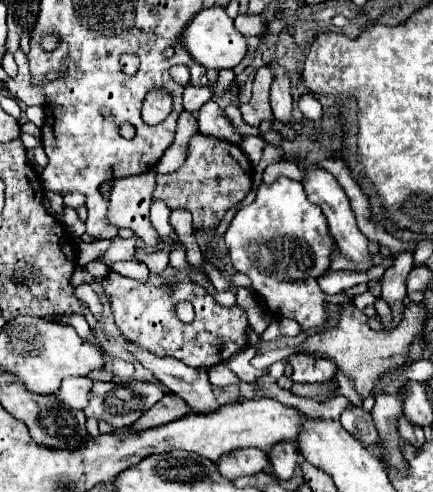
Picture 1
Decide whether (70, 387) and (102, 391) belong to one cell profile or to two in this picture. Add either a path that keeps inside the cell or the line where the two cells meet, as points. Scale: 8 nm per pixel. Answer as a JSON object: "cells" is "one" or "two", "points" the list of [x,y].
{"cells":"two","points":[[83,411],[88,406],[88,395],[90,394],[91,388],[93,387],[93,381]]}

